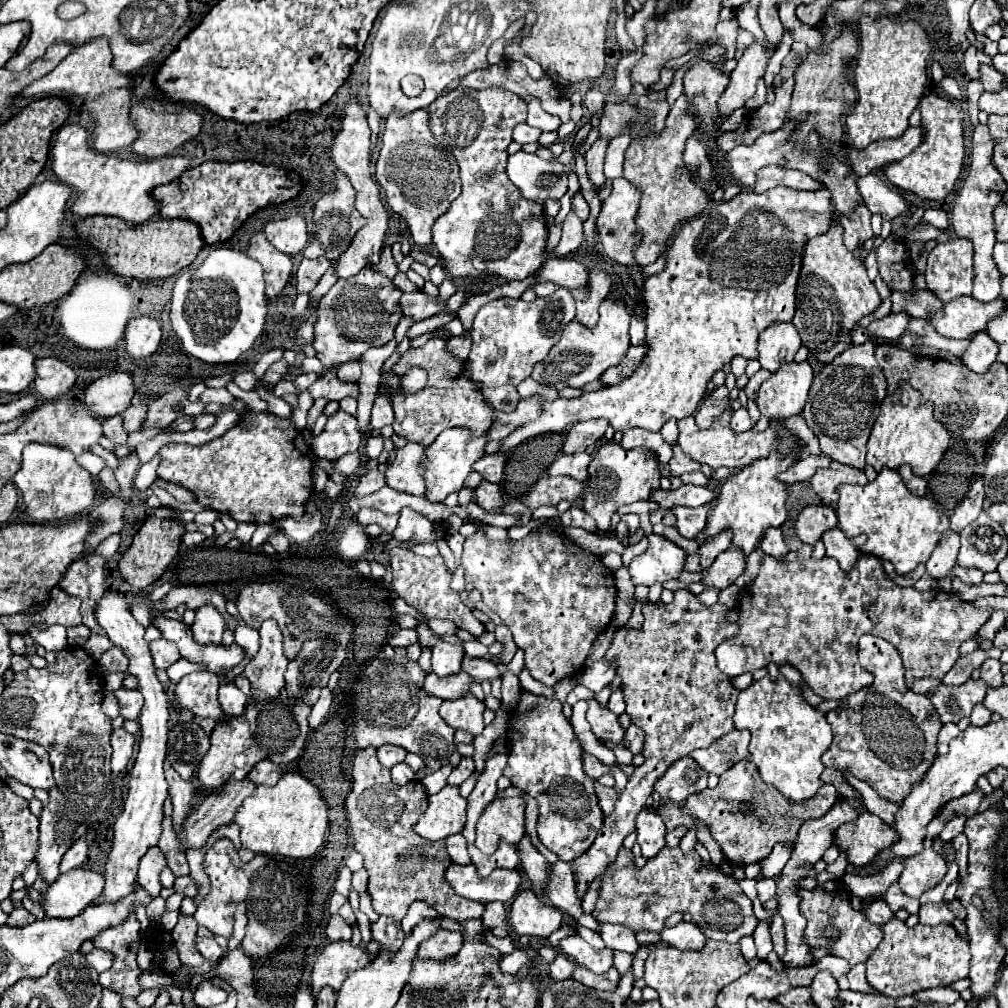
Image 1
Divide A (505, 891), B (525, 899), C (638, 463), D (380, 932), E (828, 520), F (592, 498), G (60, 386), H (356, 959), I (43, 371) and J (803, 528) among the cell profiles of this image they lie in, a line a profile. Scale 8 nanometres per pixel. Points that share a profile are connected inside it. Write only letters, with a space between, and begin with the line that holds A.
A
B
C F
D
E J
G I
H

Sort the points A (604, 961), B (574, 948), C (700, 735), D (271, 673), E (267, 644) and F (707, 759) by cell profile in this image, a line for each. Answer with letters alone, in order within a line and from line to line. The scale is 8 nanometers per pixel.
A B
C
D E
F

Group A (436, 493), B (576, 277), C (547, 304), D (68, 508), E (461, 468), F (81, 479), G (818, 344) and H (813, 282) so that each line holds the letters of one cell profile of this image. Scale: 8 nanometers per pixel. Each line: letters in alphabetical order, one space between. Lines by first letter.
A E
B
C
D F
G H

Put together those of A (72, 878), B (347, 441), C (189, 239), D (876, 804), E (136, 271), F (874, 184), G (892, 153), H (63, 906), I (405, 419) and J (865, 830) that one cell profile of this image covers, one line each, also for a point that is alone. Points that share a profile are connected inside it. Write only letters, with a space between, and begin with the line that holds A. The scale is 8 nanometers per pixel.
A H
B
C E
D
F
G
I
J

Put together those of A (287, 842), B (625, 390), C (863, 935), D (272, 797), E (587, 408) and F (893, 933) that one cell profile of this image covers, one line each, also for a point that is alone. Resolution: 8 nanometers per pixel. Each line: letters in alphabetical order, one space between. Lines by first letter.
A D
B E
C
F

